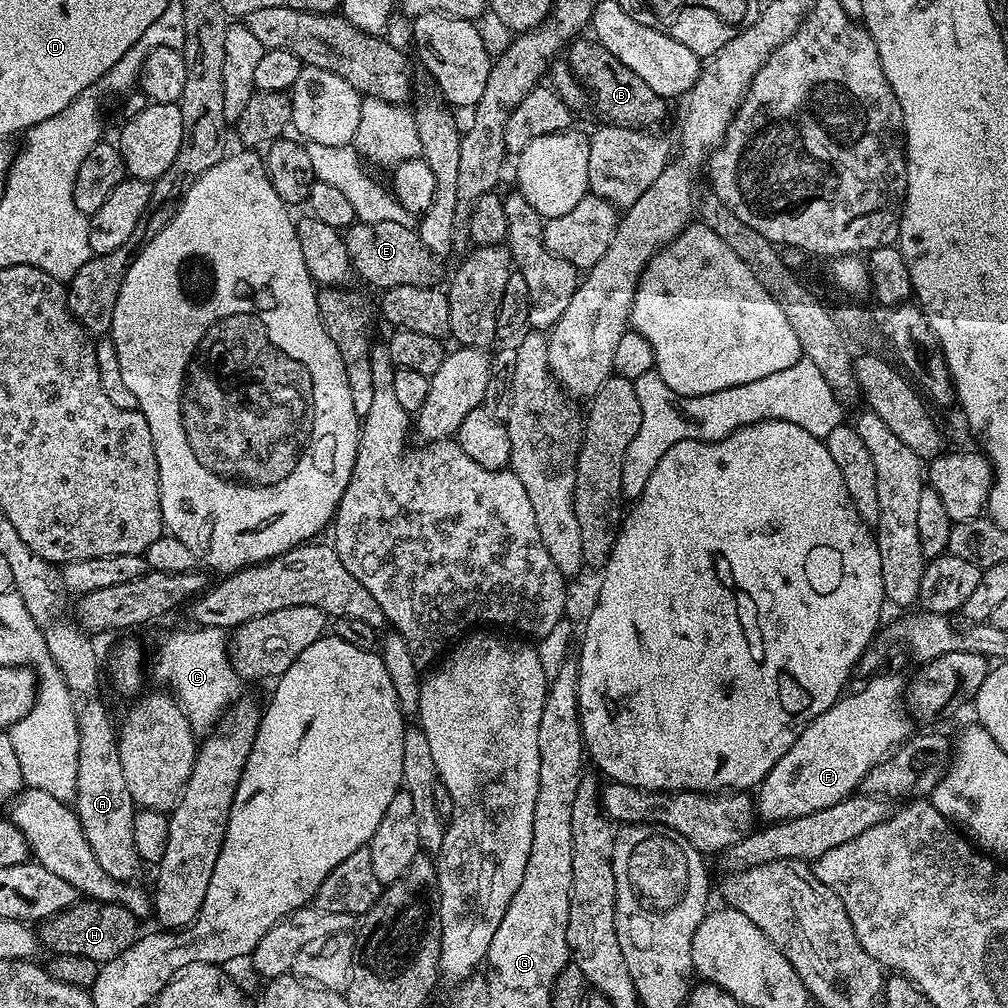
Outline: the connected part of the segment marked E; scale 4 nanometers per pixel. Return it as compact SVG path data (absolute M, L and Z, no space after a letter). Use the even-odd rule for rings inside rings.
M357 222L343 233L343 237L353 273L357 277L360 275L366 283L380 288L379 290L387 290L394 286L431 288L441 283L441 257L434 255L426 247L416 228L407 228L398 222Z

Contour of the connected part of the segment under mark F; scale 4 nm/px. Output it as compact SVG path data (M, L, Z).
M886 672L873 675L869 679L872 681L861 692L856 692L853 696L841 695L836 704L830 706L830 710L818 714L818 718L814 718L814 722L810 722L810 726L806 726L806 730L798 734L798 742L794 742L794 746L790 746L790 750L786 750L786 754L782 754L782 758L774 762L770 774L766 774L766 778L760 781L754 796L756 815L761 821L779 822L802 818L806 814L814 814L842 802L859 789L866 774L870 774L870 770L878 766L878 762L882 762L889 752L913 735L914 724L908 715L906 703L905 677Z

